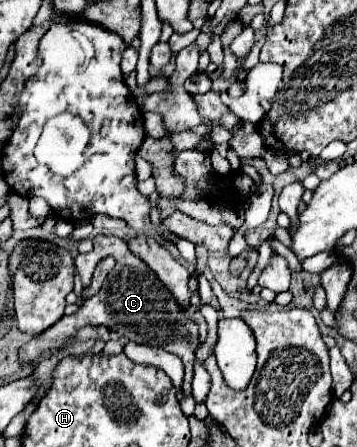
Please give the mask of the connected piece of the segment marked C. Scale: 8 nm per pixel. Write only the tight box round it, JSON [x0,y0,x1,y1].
[18,236,198,394]

